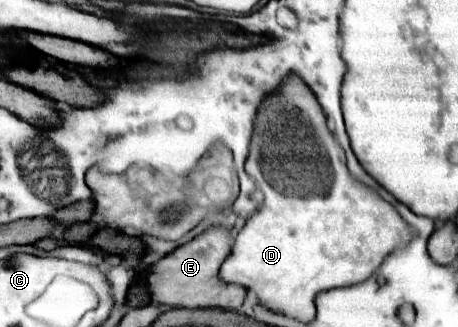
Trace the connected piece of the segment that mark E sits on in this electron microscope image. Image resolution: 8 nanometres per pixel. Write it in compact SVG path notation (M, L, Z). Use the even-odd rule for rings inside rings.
M209 227L201 235L197 235L193 241L179 245L175 251L159 259L149 267L147 273L147 289L151 293L151 299L159 305L169 307L219 307L233 311L241 307L245 299L245 289L239 285L225 285L223 281L217 281L217 269L221 267L221 261L231 253L231 237L229 229L225 227Z

